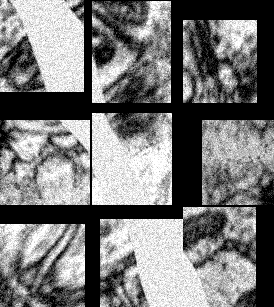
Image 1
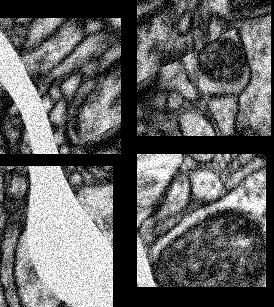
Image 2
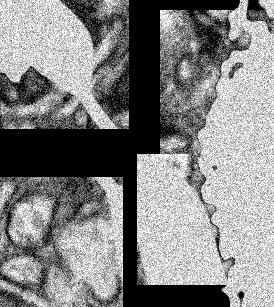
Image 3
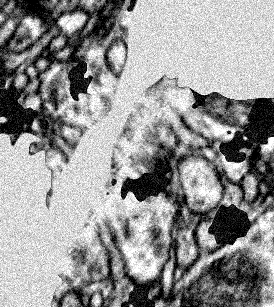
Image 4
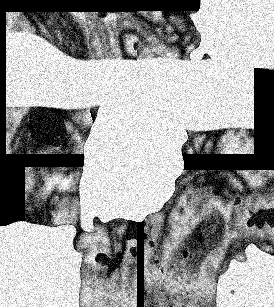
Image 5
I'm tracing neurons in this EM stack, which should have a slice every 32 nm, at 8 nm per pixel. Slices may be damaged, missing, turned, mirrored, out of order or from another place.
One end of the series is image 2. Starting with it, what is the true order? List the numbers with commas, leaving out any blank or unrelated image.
2, 3, 4, 1, 5

